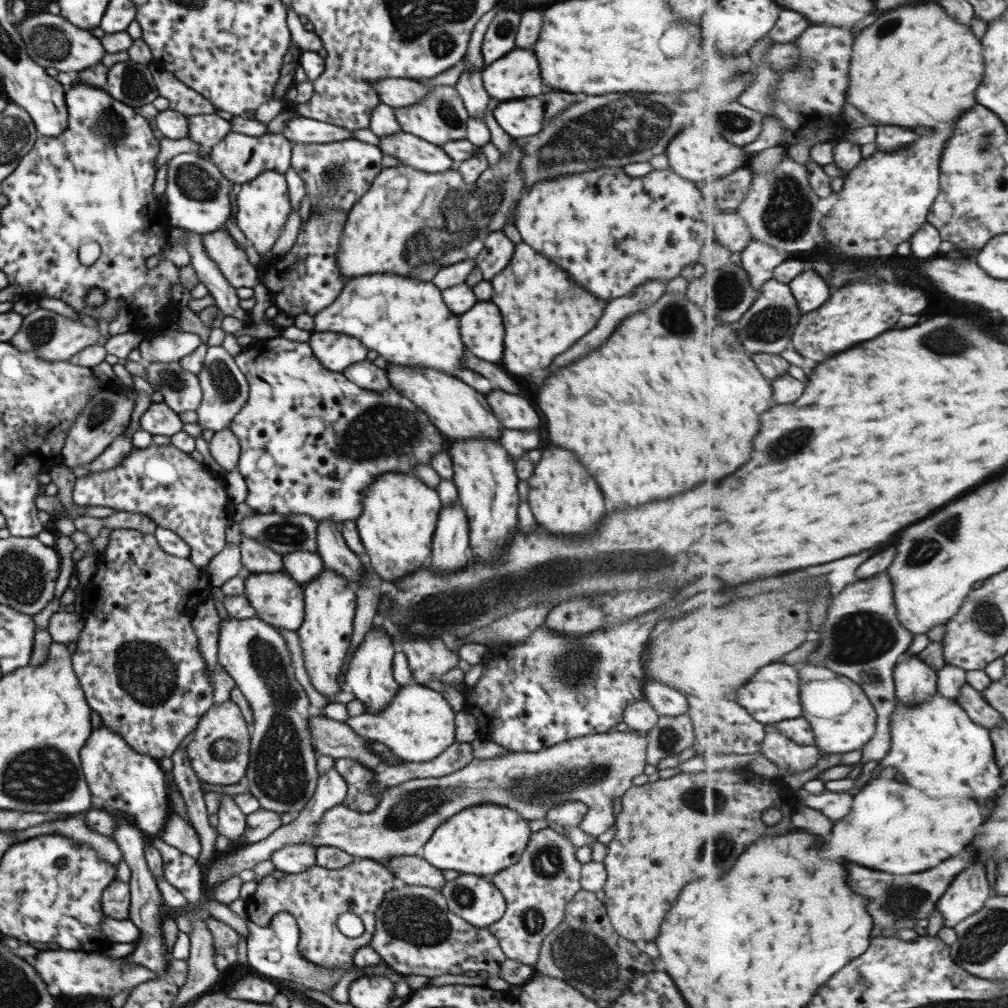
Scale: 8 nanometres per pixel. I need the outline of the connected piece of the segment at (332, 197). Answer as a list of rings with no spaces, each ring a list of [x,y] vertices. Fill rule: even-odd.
[[[355,138],[324,144],[291,143],[291,167],[304,182],[311,211],[318,213],[326,213],[331,209],[348,213],[371,188],[376,175],[383,172],[382,156],[378,145]]]

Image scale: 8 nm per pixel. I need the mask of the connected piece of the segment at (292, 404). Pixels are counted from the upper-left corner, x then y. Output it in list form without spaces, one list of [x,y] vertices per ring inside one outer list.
[[[283,336],[272,337],[271,339],[256,340],[249,348],[242,350],[240,354],[235,356],[235,363],[246,376],[249,384],[249,397],[246,404],[236,413],[234,420],[230,423],[230,430],[234,432],[234,436],[240,442],[241,452],[238,461],[237,470],[244,476],[244,480],[248,487],[248,495],[244,502],[248,506],[252,506],[259,514],[306,514],[312,516],[316,522],[322,522],[326,518],[334,520],[336,524],[342,524],[352,520],[355,522],[362,514],[362,502],[366,496],[366,490],[374,478],[382,476],[386,472],[402,472],[415,474],[415,468],[418,464],[428,464],[430,458],[438,454],[438,452],[447,452],[448,440],[442,438],[442,434],[438,432],[438,427],[428,420],[428,416],[418,408],[406,395],[398,391],[396,387],[388,387],[382,392],[376,392],[363,389],[350,382],[349,378],[342,373],[328,370],[314,356],[310,345],[307,342],[296,342],[288,340]]]

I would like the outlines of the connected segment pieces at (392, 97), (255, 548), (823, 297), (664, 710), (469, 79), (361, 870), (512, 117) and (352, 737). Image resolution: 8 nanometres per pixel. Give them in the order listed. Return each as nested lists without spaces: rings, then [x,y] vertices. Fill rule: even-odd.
[[[382,78],[372,86],[376,89],[380,102],[393,109],[418,104],[428,94],[428,87],[420,81],[407,78]]]
[[[243,538],[239,544],[241,564],[250,574],[264,574],[264,572],[278,572],[284,570],[282,555],[276,550],[270,550],[256,538]]]
[[[806,270],[802,276],[798,276],[791,282],[791,286],[794,296],[799,304],[802,304],[802,312],[806,314],[824,306],[832,294],[832,288],[816,270]]]
[[[646,682],[643,688],[644,699],[656,710],[659,716],[687,716],[689,702],[678,690],[658,682]]]
[[[482,68],[476,72],[464,71],[454,87],[458,90],[469,116],[484,119],[490,96],[482,82]]]
[[[354,857],[349,865],[339,869],[314,865],[298,874],[274,869],[257,881],[254,895],[245,899],[247,919],[265,927],[274,915],[286,911],[296,919],[299,927],[298,952],[302,958],[320,968],[350,968],[356,950],[368,945],[375,934],[374,912],[380,908],[386,892],[393,888],[394,878],[382,862],[362,857]],[[344,912],[352,912],[362,919],[365,927],[362,936],[350,938],[340,932],[336,920]]]
[[[540,98],[504,101],[494,109],[496,122],[514,139],[538,134],[544,125],[544,102]]]
[[[312,714],[309,721],[310,741],[317,754],[326,754],[334,759],[350,758],[372,772],[383,771],[388,764],[386,758],[370,748],[370,739],[364,738],[345,724],[330,718],[319,718]]]

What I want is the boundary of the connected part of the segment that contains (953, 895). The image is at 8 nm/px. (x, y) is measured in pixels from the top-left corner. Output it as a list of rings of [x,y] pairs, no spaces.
[[[970,866],[966,872],[958,876],[958,880],[952,884],[952,888],[938,904],[938,909],[946,918],[946,926],[955,929],[960,922],[984,910],[990,894],[992,884],[988,880],[986,866]]]

